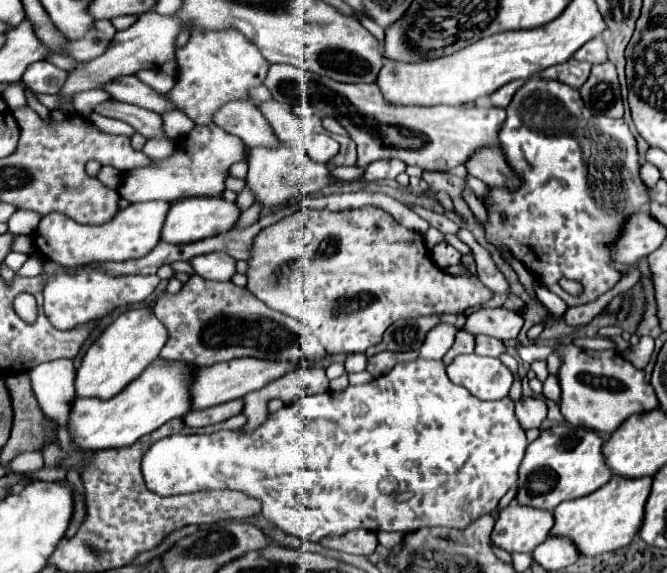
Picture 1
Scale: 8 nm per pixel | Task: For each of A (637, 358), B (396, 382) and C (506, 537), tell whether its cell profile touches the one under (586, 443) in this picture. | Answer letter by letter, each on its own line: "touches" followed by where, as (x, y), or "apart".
A: apart
B: touches (520, 464)
C: touches (532, 507)

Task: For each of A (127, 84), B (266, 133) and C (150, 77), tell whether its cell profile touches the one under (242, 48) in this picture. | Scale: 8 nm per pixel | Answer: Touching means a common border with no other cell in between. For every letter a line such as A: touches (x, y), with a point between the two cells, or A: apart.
A: touches (169, 101)
B: touches (227, 103)
C: touches (172, 86)

